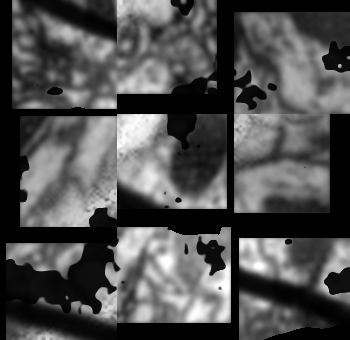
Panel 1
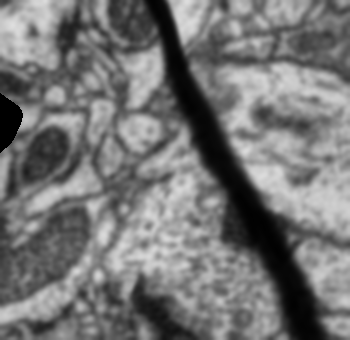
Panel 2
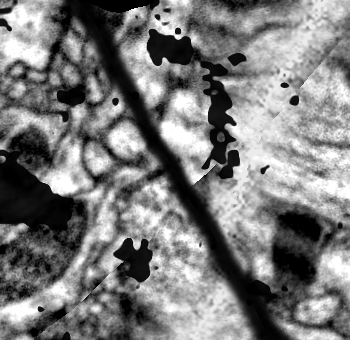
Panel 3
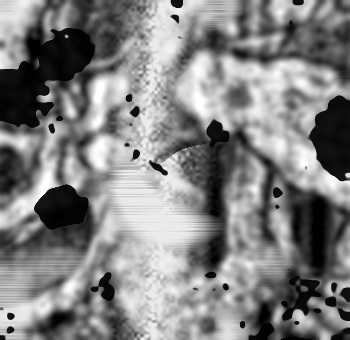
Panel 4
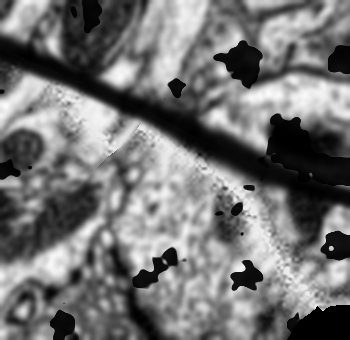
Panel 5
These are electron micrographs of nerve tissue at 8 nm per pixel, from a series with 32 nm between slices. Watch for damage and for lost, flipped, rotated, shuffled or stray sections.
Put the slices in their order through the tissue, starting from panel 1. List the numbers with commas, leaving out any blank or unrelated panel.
1, 5, 2, 4, 3

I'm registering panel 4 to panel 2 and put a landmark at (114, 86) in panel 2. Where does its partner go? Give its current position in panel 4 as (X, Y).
(72, 105)

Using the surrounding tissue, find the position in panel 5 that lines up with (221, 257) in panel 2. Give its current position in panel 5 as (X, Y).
(200, 267)

